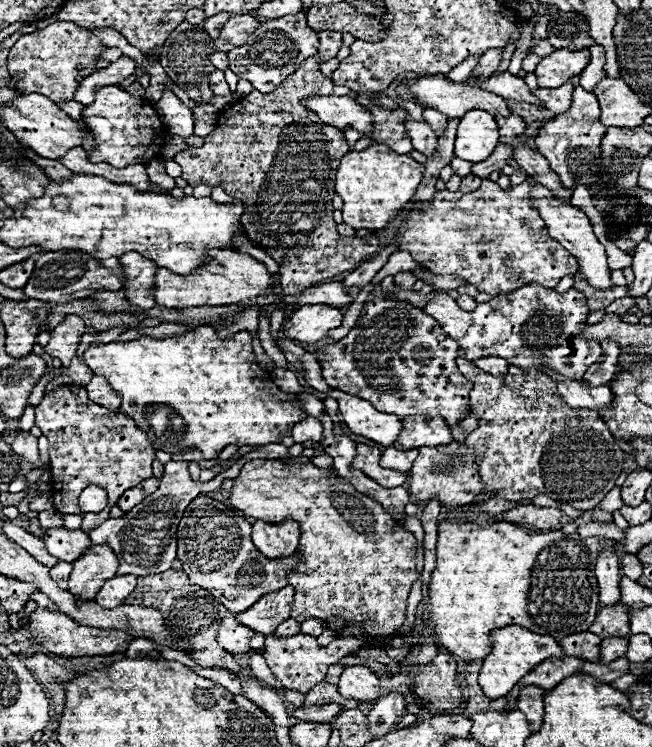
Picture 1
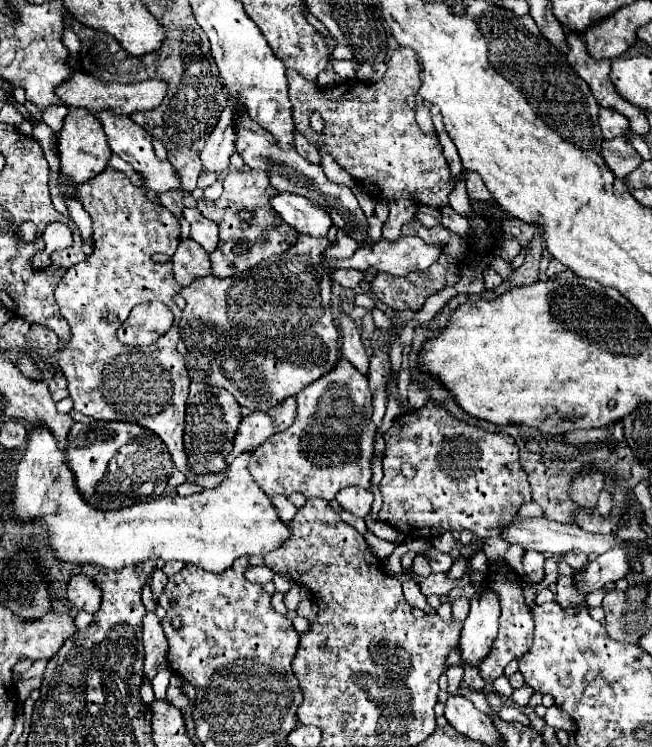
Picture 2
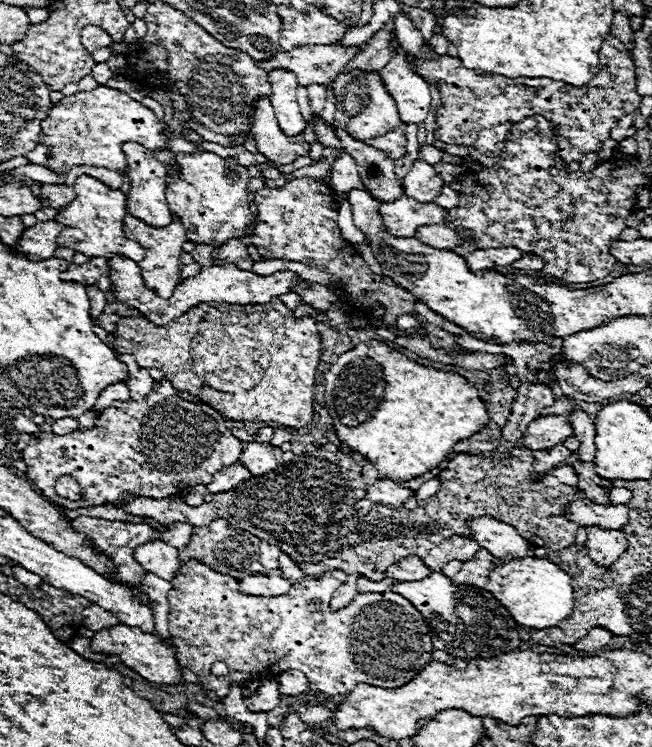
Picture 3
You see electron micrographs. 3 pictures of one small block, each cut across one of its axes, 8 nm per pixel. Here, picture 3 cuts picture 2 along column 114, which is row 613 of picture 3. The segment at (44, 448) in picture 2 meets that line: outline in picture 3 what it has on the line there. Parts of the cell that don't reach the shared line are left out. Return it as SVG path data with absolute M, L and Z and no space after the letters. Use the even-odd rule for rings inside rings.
M512 558L502 566L496 566L488 576L486 590L508 608L510 616L526 628L544 630L552 628L572 614L572 578L556 564L544 558Z

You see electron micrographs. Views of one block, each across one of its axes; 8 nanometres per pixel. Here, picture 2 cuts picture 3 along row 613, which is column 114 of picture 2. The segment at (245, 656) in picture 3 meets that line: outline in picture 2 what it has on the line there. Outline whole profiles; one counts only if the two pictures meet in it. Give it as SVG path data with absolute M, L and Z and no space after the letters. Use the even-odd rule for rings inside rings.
M106 168L92 180L86 180L78 184L78 194L84 204L84 210L94 220L94 252L84 262L68 268L68 272L62 276L60 284L56 286L56 304L60 306L62 316L68 320L72 330L72 340L62 346L58 356L58 366L62 374L68 380L68 392L74 400L74 410L80 414L92 416L96 420L128 420L136 422L152 432L156 432L168 446L172 460L180 472L188 476L188 482L196 482L204 488L214 488L224 480L224 472L220 476L192 476L188 472L188 462L184 456L182 446L182 434L184 434L184 408L188 398L188 386L190 376L184 366L184 358L178 354L178 322L180 322L180 308L174 302L174 296L180 294L182 286L176 284L172 276L172 264L168 262L154 262L152 254L164 254L172 256L176 252L176 246L180 242L180 222L178 218L164 206L152 204L132 182L124 172L118 172L114 168ZM160 300L164 302L174 318L172 328L160 336L150 346L124 346L116 340L118 326L128 318L130 310L140 302Z

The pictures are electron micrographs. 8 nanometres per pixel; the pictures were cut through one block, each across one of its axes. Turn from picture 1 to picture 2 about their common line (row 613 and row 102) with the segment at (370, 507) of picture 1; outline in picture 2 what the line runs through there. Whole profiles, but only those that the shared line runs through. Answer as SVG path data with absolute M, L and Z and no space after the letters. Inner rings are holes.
M398 48L392 58L388 60L388 70L384 78L376 84L364 84L360 80L344 80L334 86L320 86L318 82L310 82L304 76L300 76L296 70L286 70L286 78L290 84L290 102L294 110L294 122L296 130L308 138L318 150L324 154L330 154L360 186L364 186L366 192L374 192L374 200L380 202L392 202L398 198L414 200L418 204L426 204L430 208L440 208L448 204L448 194L452 192L452 186L458 178L450 178L448 164L442 154L442 146L438 142L438 136L434 132L422 132L414 120L414 110L406 104L406 98L412 94L418 94L420 88L420 64L416 60L416 54L410 48ZM320 112L326 130L322 136L314 134L310 130L310 114Z

